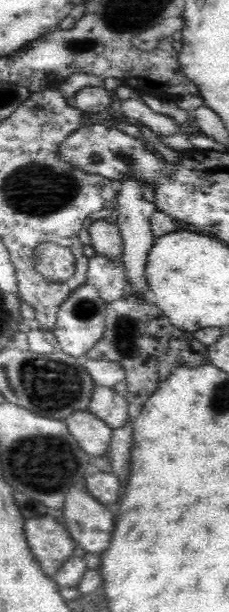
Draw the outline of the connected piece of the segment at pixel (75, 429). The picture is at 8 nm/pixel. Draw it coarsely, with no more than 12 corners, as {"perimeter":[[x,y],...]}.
{"perimeter":[[88,409],[64,422],[85,453],[108,454],[113,428]]}

